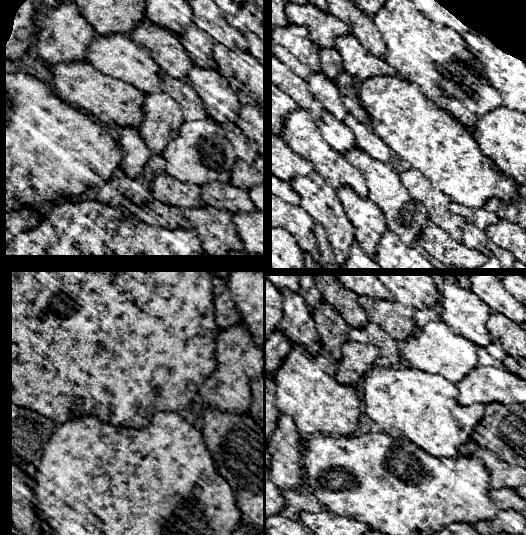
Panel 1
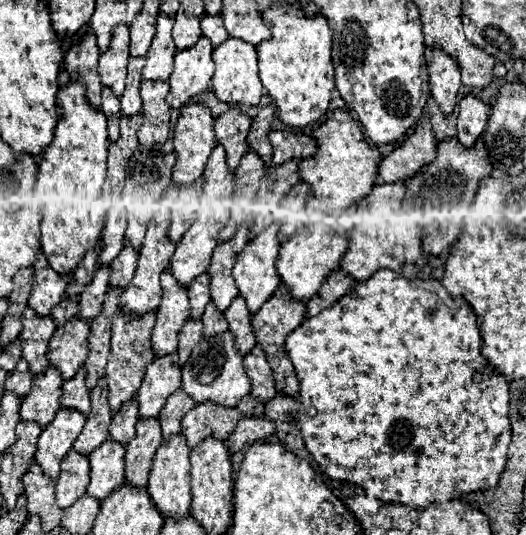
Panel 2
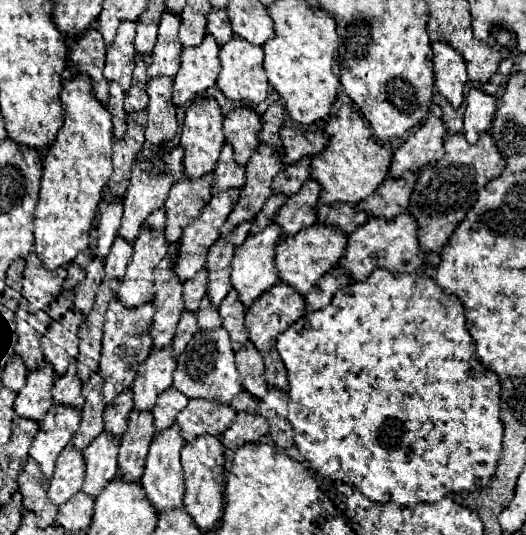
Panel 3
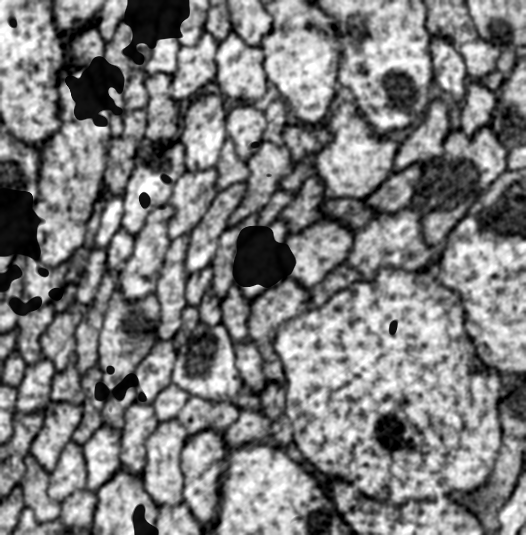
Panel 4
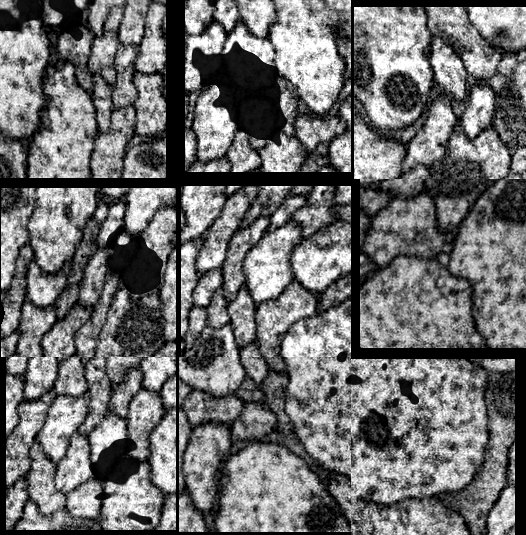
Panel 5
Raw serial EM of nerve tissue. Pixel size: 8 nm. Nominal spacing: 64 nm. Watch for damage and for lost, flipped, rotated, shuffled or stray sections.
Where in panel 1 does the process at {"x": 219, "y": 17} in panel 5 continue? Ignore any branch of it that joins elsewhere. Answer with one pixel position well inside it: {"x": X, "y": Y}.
{"x": 494, "y": 354}

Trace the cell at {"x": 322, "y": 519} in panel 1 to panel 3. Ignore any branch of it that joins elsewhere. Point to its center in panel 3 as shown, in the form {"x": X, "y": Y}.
{"x": 451, "y": 79}

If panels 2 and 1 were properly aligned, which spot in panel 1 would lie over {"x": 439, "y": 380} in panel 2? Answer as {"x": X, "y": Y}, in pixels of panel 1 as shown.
{"x": 94, "y": 364}

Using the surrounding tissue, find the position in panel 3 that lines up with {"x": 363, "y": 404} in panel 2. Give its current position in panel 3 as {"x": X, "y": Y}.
{"x": 356, "y": 404}

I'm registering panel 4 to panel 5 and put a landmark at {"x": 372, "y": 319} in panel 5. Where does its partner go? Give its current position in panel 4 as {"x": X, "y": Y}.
{"x": 363, "y": 329}

